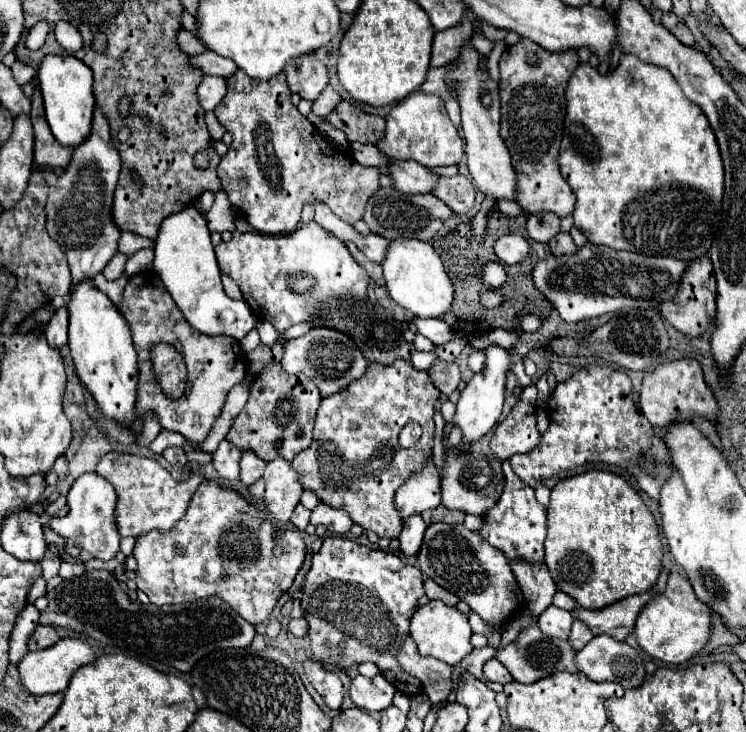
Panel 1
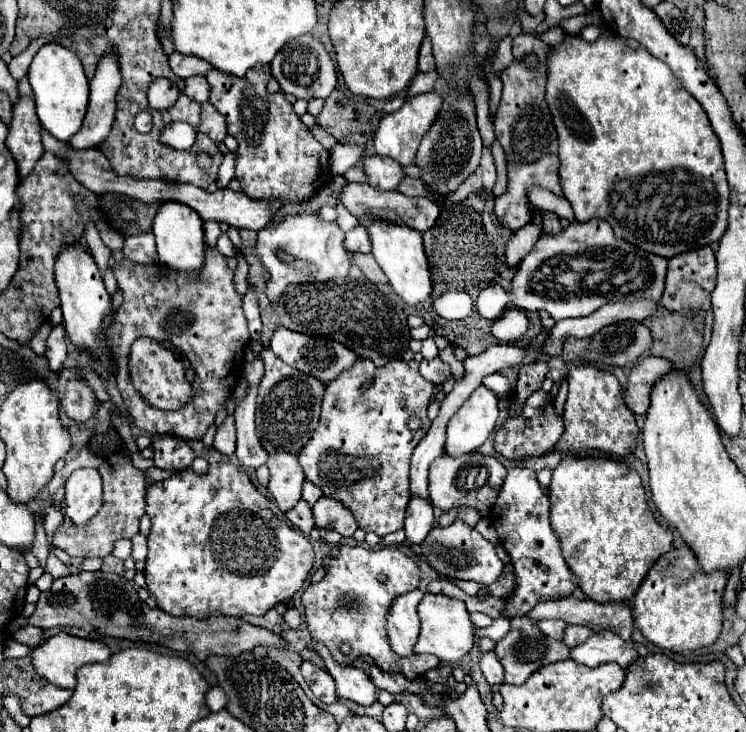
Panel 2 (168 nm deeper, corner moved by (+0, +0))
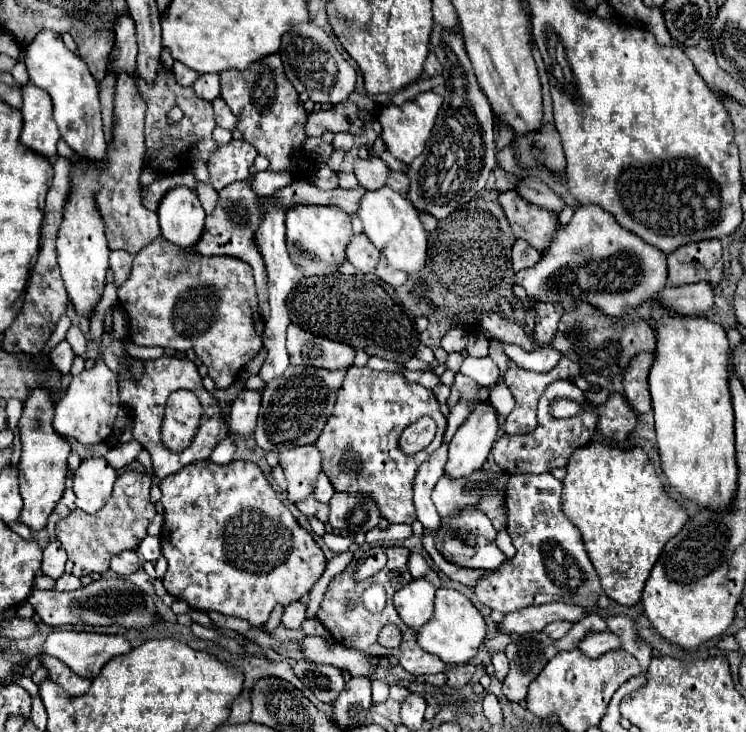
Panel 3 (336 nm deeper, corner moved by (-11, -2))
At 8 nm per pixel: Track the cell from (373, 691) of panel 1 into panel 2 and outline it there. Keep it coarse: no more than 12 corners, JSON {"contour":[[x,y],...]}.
{"contour":[[325,662],[339,676],[337,696],[361,706],[375,702],[375,684],[357,668]]}

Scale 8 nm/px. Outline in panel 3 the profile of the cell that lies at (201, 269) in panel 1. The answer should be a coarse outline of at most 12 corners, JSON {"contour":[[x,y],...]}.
{"contour":[[186,186],[158,208],[162,236],[192,250],[204,232],[204,208]]}

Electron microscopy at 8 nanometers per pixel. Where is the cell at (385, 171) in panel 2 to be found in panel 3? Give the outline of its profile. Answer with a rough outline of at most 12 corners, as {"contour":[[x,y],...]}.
{"contour":[[358,158],[354,174],[366,190],[386,186],[390,168],[382,158]]}

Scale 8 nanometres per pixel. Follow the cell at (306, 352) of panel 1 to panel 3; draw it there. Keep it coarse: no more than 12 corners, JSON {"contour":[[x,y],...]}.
{"contour":[[288,326],[290,364],[346,370],[352,346]]}

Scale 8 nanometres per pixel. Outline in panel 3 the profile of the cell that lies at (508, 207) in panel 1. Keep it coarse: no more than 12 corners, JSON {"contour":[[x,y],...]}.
{"contour":[[602,206],[516,274],[534,302],[616,318],[666,288],[666,254]]}

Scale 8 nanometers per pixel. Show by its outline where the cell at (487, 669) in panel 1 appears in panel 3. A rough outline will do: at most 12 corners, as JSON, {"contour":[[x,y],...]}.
{"contour":[[504,652],[492,656],[494,676],[502,682],[508,676]]}

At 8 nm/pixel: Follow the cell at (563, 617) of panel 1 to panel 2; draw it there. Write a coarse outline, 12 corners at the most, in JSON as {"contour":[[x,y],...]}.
{"contour":[[539,620],[537,626],[549,638],[561,640],[563,620]]}

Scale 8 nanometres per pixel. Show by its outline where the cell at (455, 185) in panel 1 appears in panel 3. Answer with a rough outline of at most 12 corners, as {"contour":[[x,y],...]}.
{"contour":[[392,172],[388,186],[400,196],[408,196],[410,180],[402,172]]}

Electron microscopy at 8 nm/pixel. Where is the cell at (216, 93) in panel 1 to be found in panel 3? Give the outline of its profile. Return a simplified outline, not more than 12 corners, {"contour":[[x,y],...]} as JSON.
{"contour":[[202,74],[192,88],[208,102],[220,96],[218,74]]}

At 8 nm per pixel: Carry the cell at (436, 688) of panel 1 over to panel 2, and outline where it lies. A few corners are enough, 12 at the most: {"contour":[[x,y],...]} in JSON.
{"contour":[[415,588],[393,600],[387,634],[399,656],[411,656],[419,636],[417,604]]}

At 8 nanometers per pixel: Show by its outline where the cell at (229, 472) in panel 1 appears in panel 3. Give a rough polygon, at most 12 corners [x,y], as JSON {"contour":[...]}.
{"contour":[[244,390],[230,408],[228,430],[254,434],[260,392]]}

